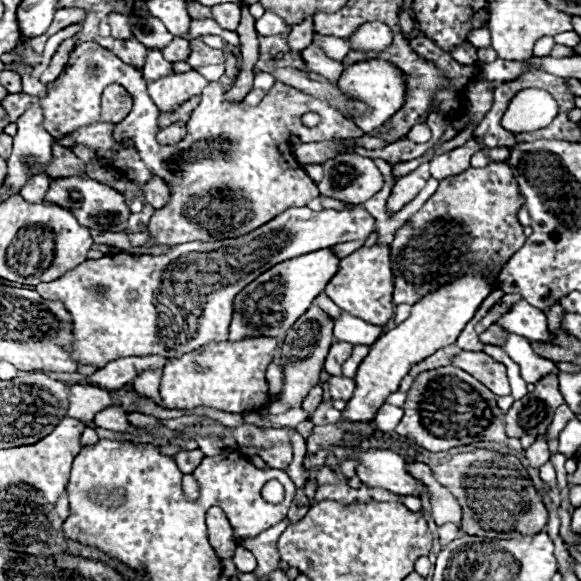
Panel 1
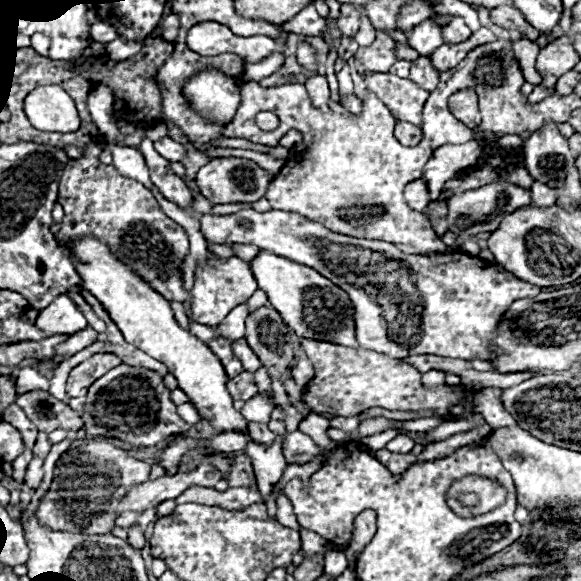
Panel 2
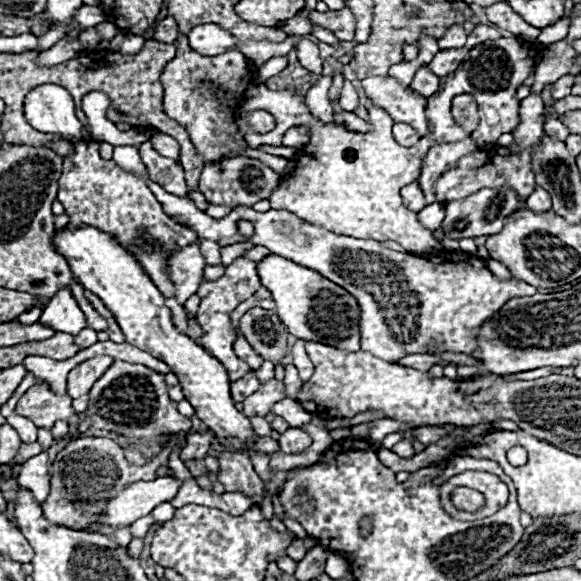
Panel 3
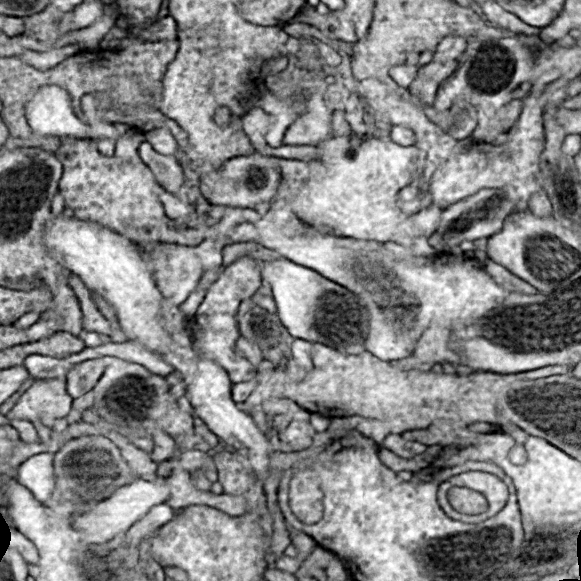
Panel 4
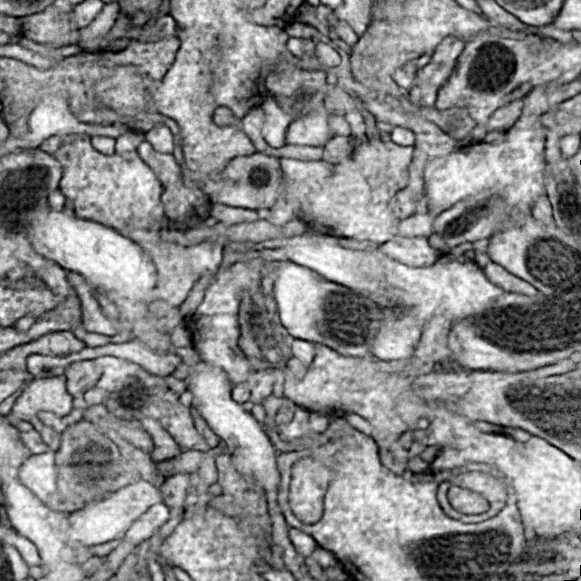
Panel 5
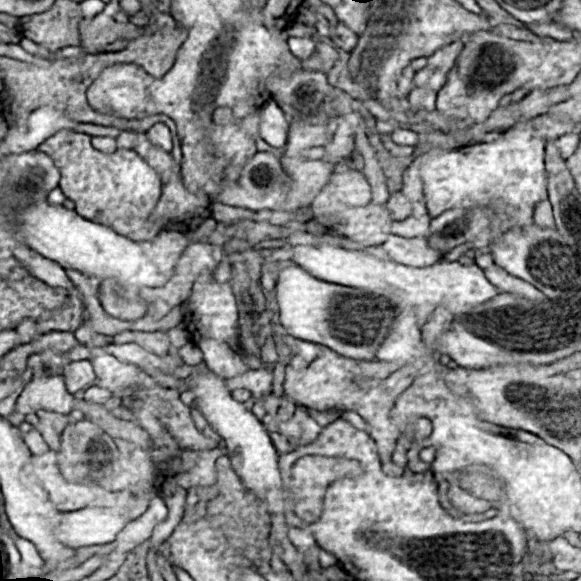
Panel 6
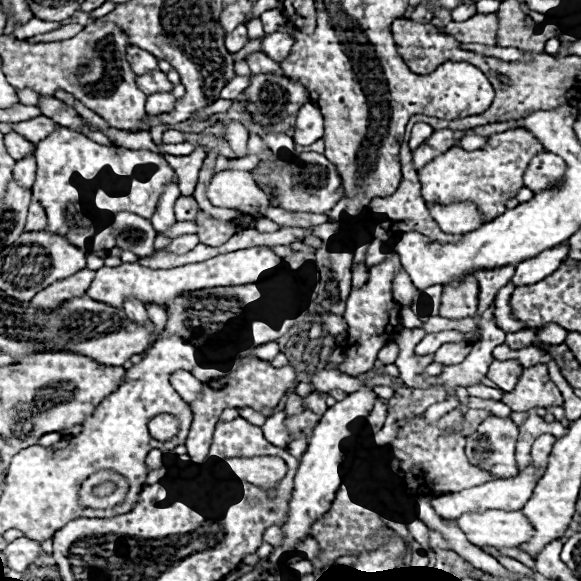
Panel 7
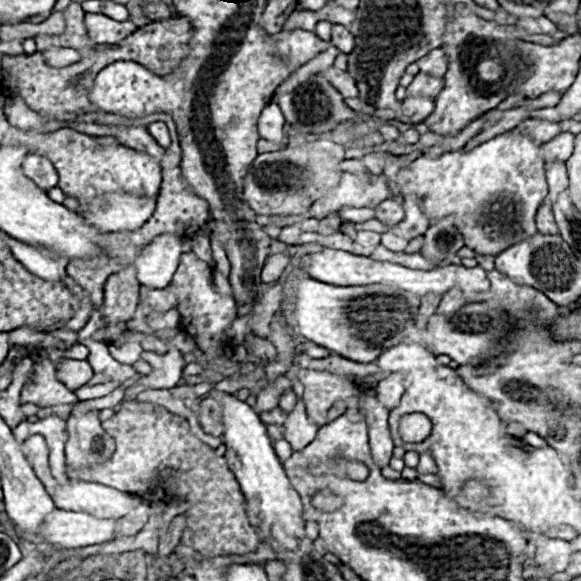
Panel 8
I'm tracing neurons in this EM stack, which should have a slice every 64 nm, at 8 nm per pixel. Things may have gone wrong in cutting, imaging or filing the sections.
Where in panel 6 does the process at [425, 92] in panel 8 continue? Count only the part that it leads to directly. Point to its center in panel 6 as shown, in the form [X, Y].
[433, 78]

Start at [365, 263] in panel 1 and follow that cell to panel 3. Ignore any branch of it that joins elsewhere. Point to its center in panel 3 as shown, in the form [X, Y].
[240, 281]

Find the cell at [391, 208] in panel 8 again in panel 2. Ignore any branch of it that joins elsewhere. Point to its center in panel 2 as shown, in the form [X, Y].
[416, 194]

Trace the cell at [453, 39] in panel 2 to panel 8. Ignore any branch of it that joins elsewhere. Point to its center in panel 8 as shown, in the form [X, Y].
[436, 63]

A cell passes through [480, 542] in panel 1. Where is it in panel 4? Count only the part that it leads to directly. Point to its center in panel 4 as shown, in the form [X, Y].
[68, 563]

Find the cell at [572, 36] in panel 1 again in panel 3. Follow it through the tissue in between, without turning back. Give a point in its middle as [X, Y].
[21, 44]

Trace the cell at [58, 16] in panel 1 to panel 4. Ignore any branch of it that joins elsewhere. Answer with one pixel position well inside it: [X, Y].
[507, 20]

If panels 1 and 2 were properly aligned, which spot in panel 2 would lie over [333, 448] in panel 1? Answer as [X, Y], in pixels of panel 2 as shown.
[247, 448]

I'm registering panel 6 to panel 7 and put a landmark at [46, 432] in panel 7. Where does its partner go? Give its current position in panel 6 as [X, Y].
[534, 432]

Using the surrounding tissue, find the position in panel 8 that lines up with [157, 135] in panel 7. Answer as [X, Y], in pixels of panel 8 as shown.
[423, 135]

